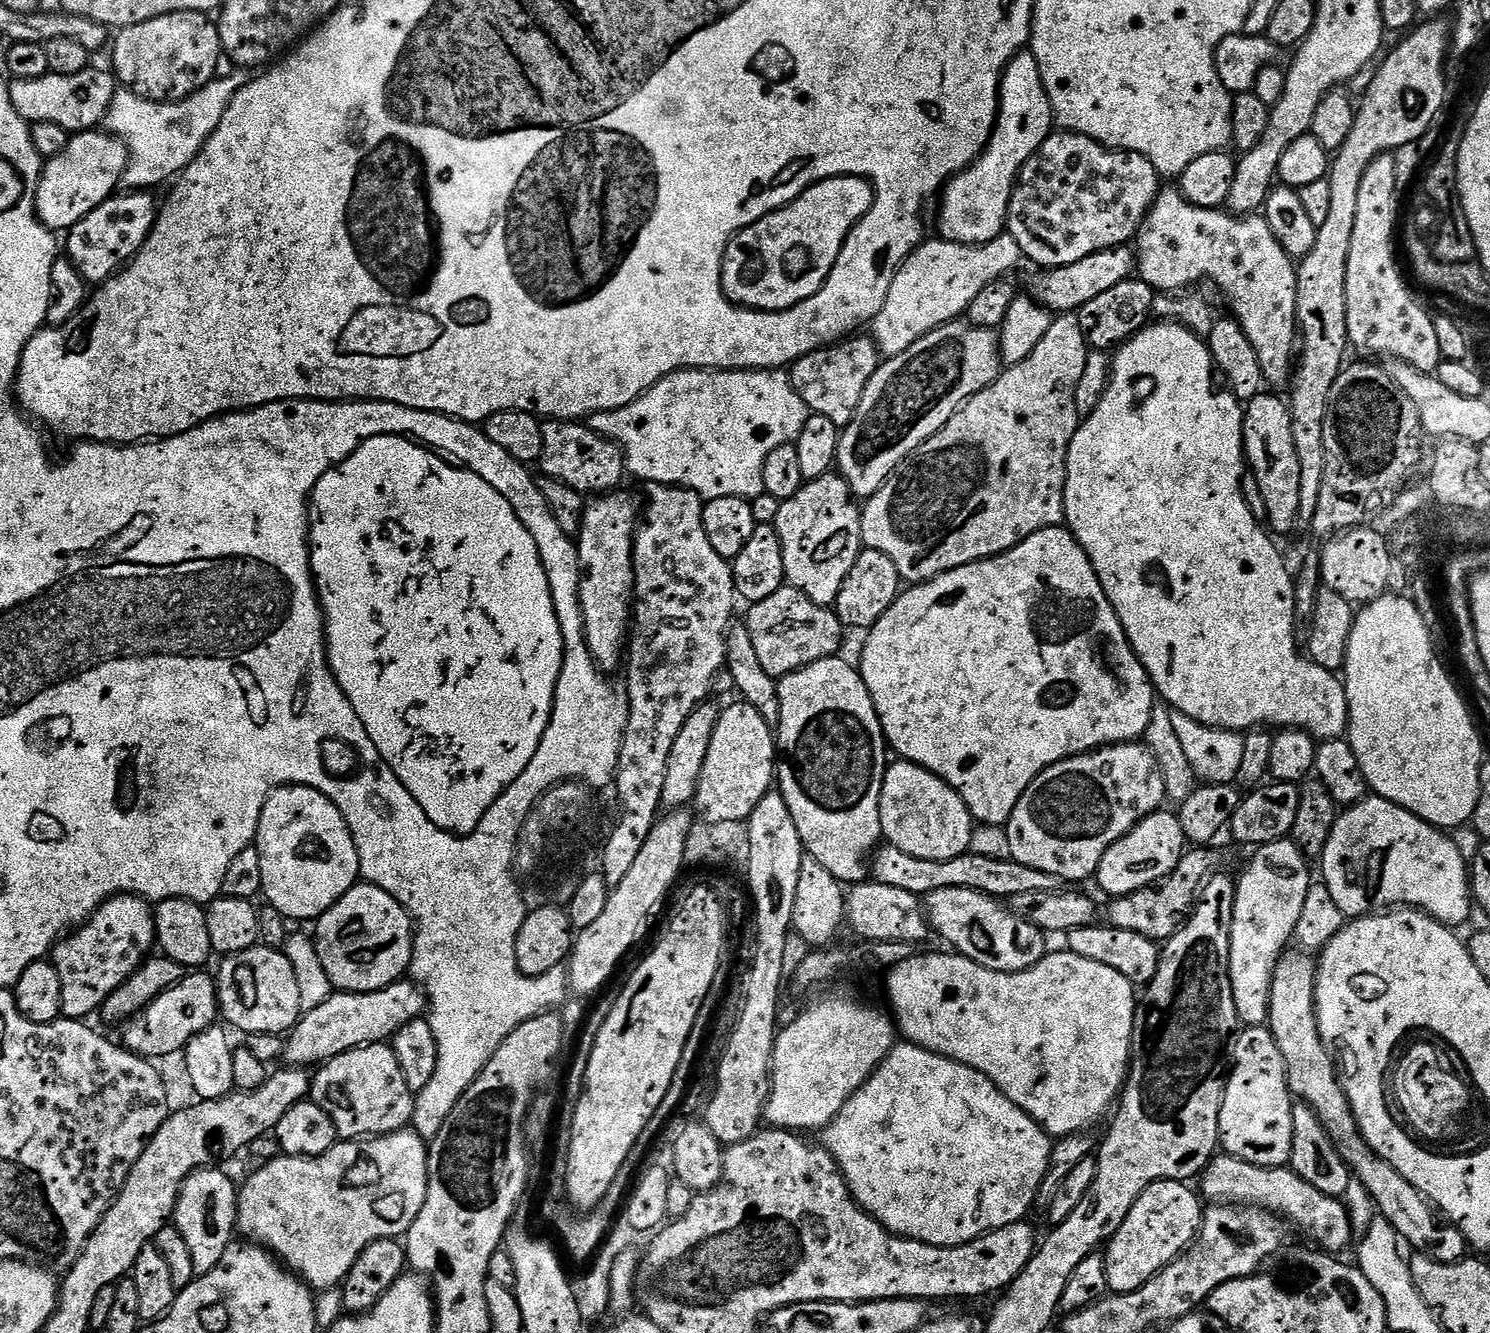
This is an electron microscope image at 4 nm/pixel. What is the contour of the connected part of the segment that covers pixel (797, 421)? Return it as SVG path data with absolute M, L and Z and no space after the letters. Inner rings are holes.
M686 368L678 372L671 372L664 376L648 392L634 402L622 406L613 412L595 412L586 417L586 423L594 434L607 440L613 439L624 454L624 466L629 477L637 476L640 480L648 480L649 485L668 484L671 488L688 488L697 492L701 500L707 502L714 498L742 498L751 502L756 496L765 495L762 466L766 466L766 458L778 446L795 443L802 432L802 428L809 418L809 411L792 386L791 375L784 370L753 370L750 372L722 372L719 370L705 370L703 368Z

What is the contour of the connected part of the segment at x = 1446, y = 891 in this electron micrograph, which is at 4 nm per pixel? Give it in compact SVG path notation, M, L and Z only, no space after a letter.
M1375 794L1358 801L1357 804L1345 807L1343 811L1337 815L1334 826L1330 830L1330 838L1324 847L1324 854L1319 857L1318 864L1324 867L1322 882L1329 888L1330 897L1334 898L1335 905L1338 906L1338 909L1346 918L1359 918L1361 916L1379 913L1381 910L1395 910L1403 906L1425 912L1426 915L1432 916L1438 922L1449 926L1457 926L1456 924L1463 924L1464 926L1469 923L1469 916L1474 909L1472 887L1468 884L1469 861L1459 852L1453 837L1445 834L1441 829L1435 828L1434 825L1428 824L1422 818L1410 814L1410 810L1406 810L1402 806L1398 806L1389 800L1384 800L1381 796Z

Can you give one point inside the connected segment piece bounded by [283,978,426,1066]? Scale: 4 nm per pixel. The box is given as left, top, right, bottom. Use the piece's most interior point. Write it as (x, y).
(347, 1020)

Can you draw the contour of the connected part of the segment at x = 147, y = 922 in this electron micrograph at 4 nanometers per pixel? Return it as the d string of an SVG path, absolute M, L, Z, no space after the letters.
M112 896L93 916L79 928L67 933L53 947L50 962L58 970L58 982L62 982L62 1013L70 1020L84 1020L88 1015L99 1013L100 1007L138 970L138 966L148 959L156 944L156 918L154 908L141 896Z

